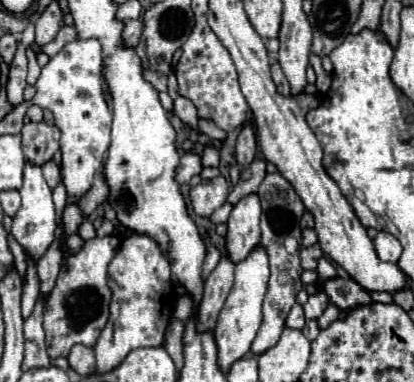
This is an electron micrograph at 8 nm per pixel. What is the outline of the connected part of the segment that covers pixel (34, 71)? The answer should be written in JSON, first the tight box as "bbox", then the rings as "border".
{"bbox":[26,47,41,85],"border":[[[31,47],[27,49],[26,55],[28,58],[28,74],[26,81],[27,84],[34,85],[37,78],[40,76],[41,67],[38,65],[36,55]]]}

